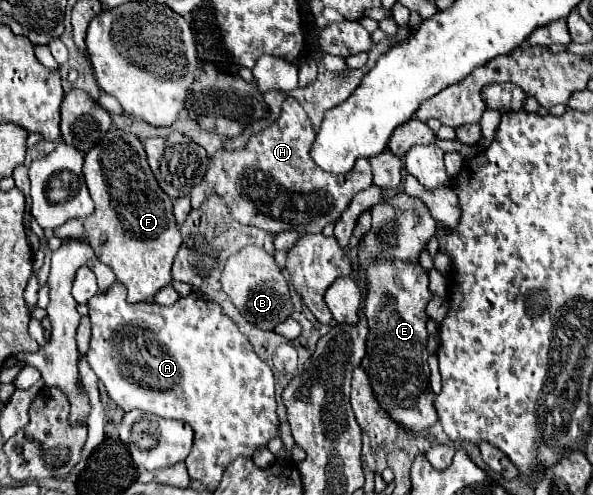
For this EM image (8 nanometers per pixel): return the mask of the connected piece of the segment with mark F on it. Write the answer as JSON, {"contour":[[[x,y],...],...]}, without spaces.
{"contour":[[[111,129],[99,145],[85,155],[83,175],[95,211],[85,219],[71,219],[53,231],[59,239],[79,239],[93,247],[99,261],[109,265],[127,287],[127,301],[151,301],[153,295],[171,283],[171,265],[181,247],[179,225],[173,217],[171,199],[155,181],[145,151],[133,133]]]}

